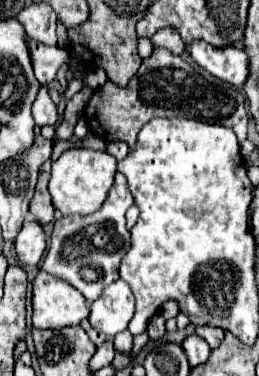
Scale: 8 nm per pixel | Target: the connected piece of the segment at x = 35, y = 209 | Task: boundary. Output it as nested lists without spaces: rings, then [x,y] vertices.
[[[40,172],[36,192],[34,192],[34,198],[30,202],[30,212],[38,218],[40,224],[48,224],[54,220],[54,206],[52,206],[50,194],[46,190],[48,178],[50,178],[50,172]]]

